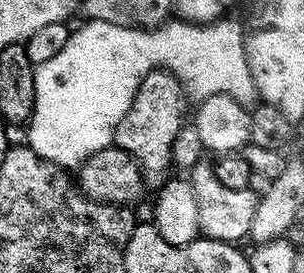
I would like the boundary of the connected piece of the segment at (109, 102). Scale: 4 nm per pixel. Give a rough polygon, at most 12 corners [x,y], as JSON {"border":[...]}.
{"border":[[231,16],[90,20],[35,71],[26,141],[78,168],[112,145],[141,80],[261,101]]}

